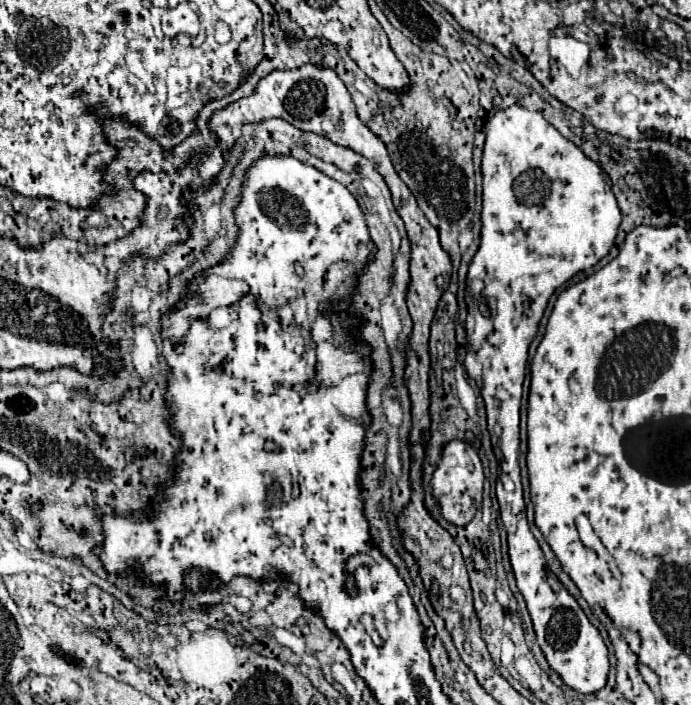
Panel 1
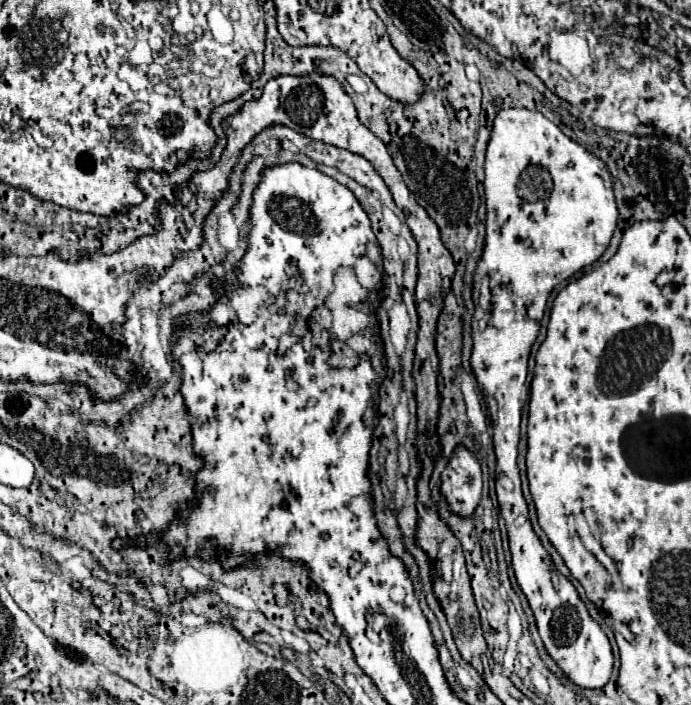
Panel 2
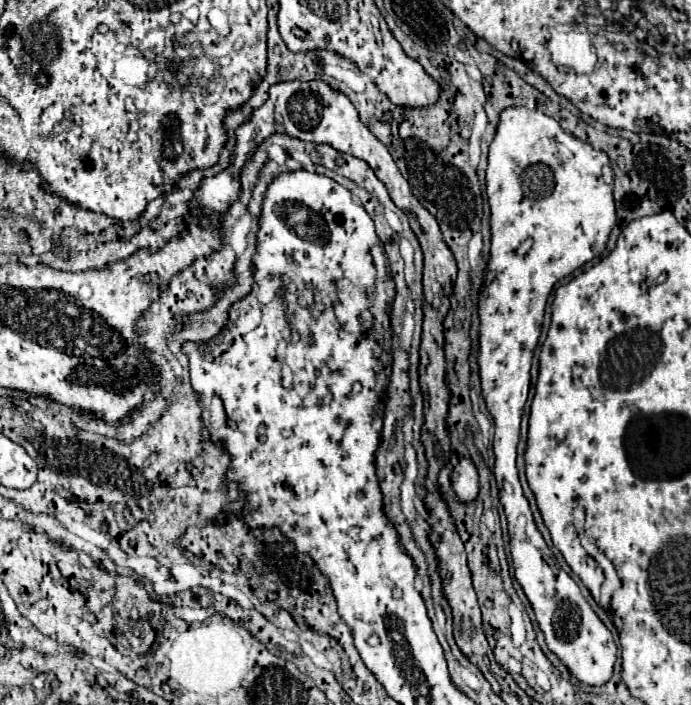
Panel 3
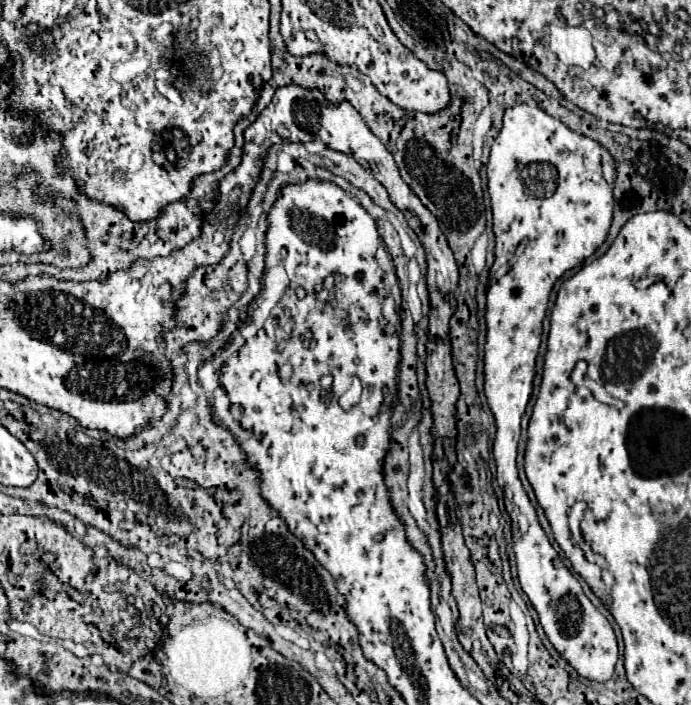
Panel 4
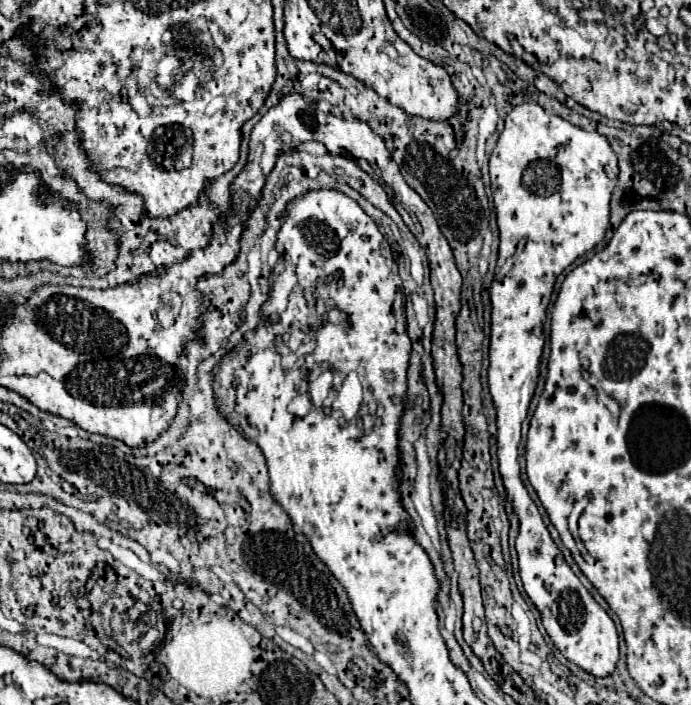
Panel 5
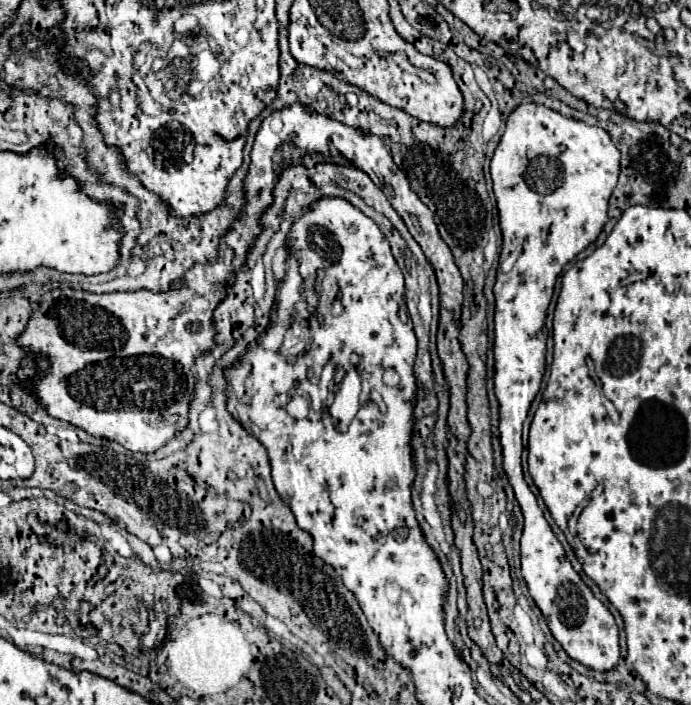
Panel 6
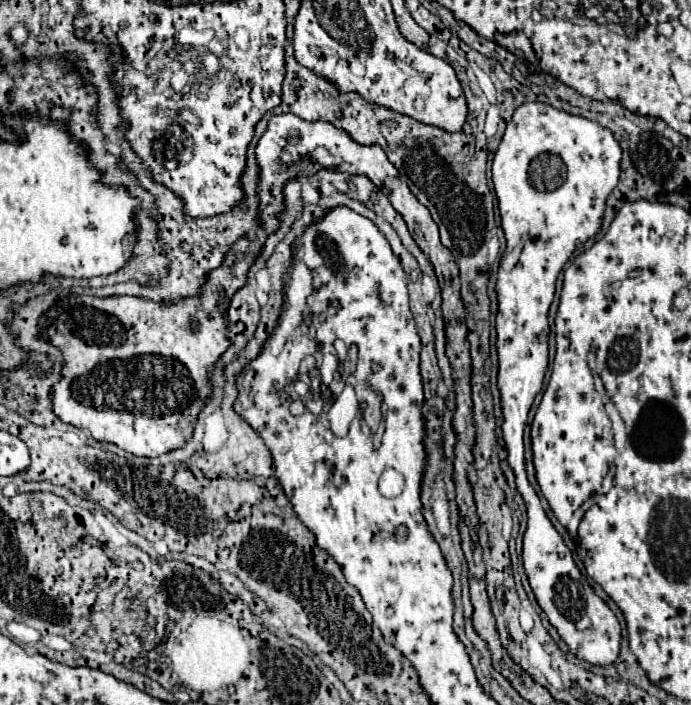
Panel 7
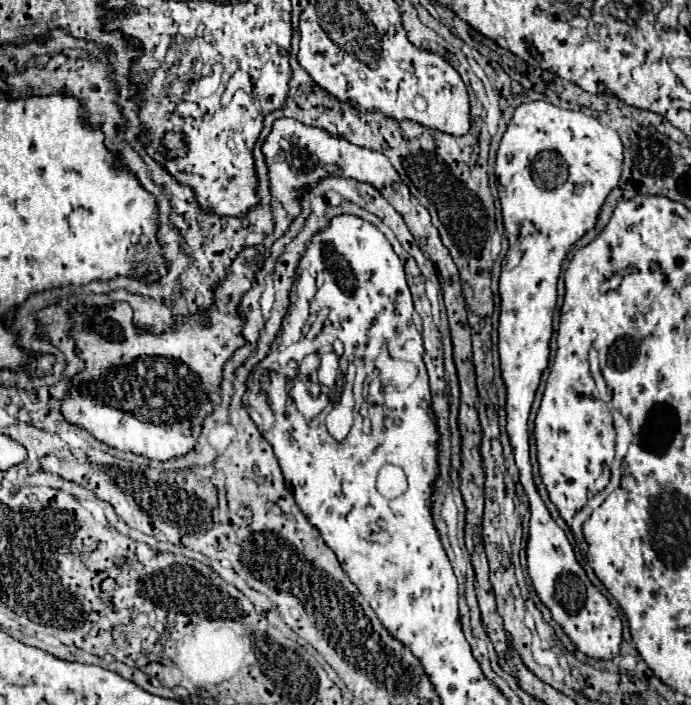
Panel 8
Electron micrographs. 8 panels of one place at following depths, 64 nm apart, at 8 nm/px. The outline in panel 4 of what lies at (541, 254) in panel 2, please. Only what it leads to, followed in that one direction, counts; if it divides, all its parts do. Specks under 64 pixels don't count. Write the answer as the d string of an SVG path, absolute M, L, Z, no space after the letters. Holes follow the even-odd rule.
M518 104L504 112L504 126L496 136L490 160L488 160L488 194L494 216L494 266L492 270L506 268L504 274L488 286L486 292L486 344L484 344L484 394L488 406L496 418L496 481L504 490L504 506L512 520L512 550L516 556L518 582L528 596L530 604L538 612L540 626L544 628L550 644L556 652L582 676L594 682L606 682L612 678L614 664L618 660L618 644L608 620L594 608L594 604L582 592L578 580L560 562L558 552L550 546L544 530L538 524L536 510L530 504L516 470L516 446L520 440L521 420L532 394L534 364L542 336L542 320L546 316L548 298L556 280L590 258L606 240L612 224L612 188L616 178L614 158L598 142L566 128L560 120L548 116L540 108Z

